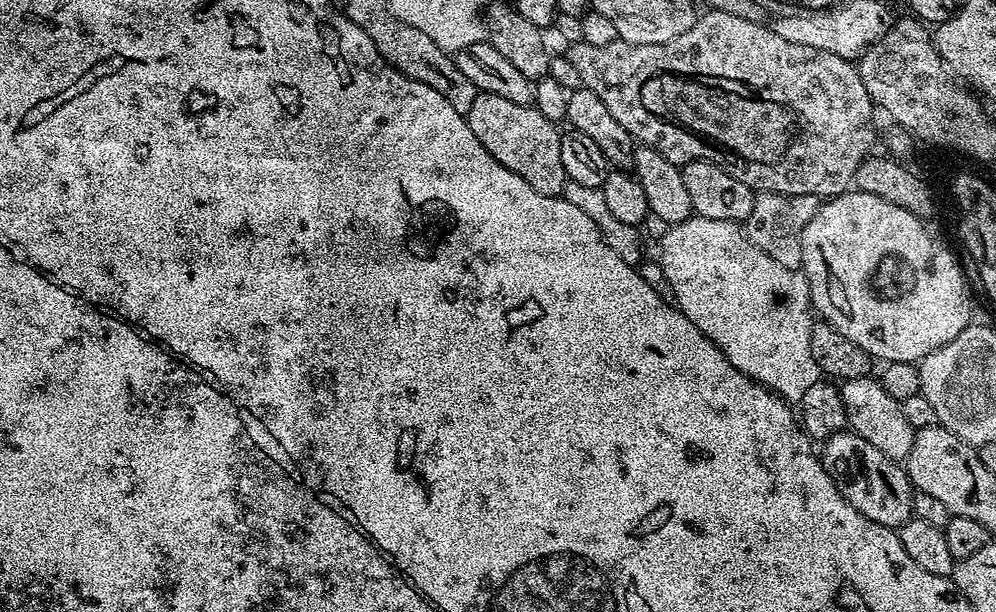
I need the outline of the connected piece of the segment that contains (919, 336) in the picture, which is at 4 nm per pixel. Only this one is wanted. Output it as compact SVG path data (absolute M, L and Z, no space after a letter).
M849 190L840 196L825 199L814 214L814 218L810 218L810 222L806 222L806 230L802 230L802 262L800 268L810 286L810 298L812 299L815 315L823 323L830 325L838 334L850 338L850 342L862 346L862 350L866 350L869 356L877 361L916 364L924 360L926 354L938 350L938 346L958 338L958 334L962 334L962 330L966 330L968 325L973 323L972 296L968 293L968 284L964 281L964 272L960 269L959 262L952 257L951 250L943 248L924 229L924 224L925 221L921 217L902 210L902 206L894 206L894 202L886 202L874 194Z

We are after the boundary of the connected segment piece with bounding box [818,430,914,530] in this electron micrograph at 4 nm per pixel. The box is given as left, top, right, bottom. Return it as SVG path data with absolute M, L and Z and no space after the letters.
M845 430L834 434L829 440L823 441L818 455L826 474L830 474L846 502L850 502L858 514L893 530L913 519L914 489L907 471L897 461L886 458L882 450L874 450L874 446L870 446L870 442L863 440L856 432Z

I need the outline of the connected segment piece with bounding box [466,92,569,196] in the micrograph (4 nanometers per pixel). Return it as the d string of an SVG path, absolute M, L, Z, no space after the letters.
M481 92L474 98L474 106L470 106L466 119L470 130L474 130L474 138L478 138L478 142L482 142L482 146L486 146L489 154L502 162L506 170L534 186L538 194L563 196L569 178L566 170L562 170L561 129L556 129L559 127L553 121L542 118L532 104L518 106L518 102L498 98L498 94Z

